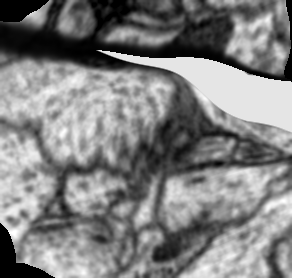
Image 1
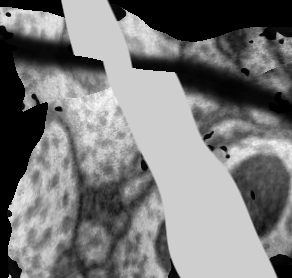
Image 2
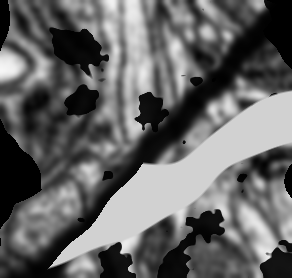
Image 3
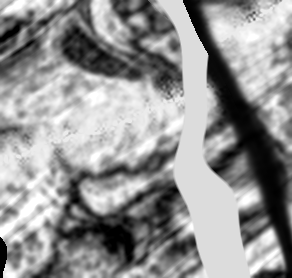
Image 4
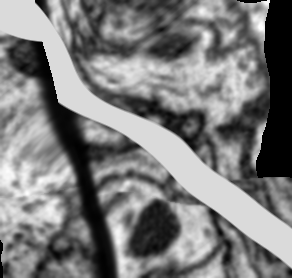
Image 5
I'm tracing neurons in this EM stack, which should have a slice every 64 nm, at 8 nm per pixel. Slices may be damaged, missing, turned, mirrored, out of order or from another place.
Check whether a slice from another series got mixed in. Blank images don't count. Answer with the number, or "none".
3

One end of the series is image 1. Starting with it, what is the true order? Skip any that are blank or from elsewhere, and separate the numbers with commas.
1, 4, 5, 2

